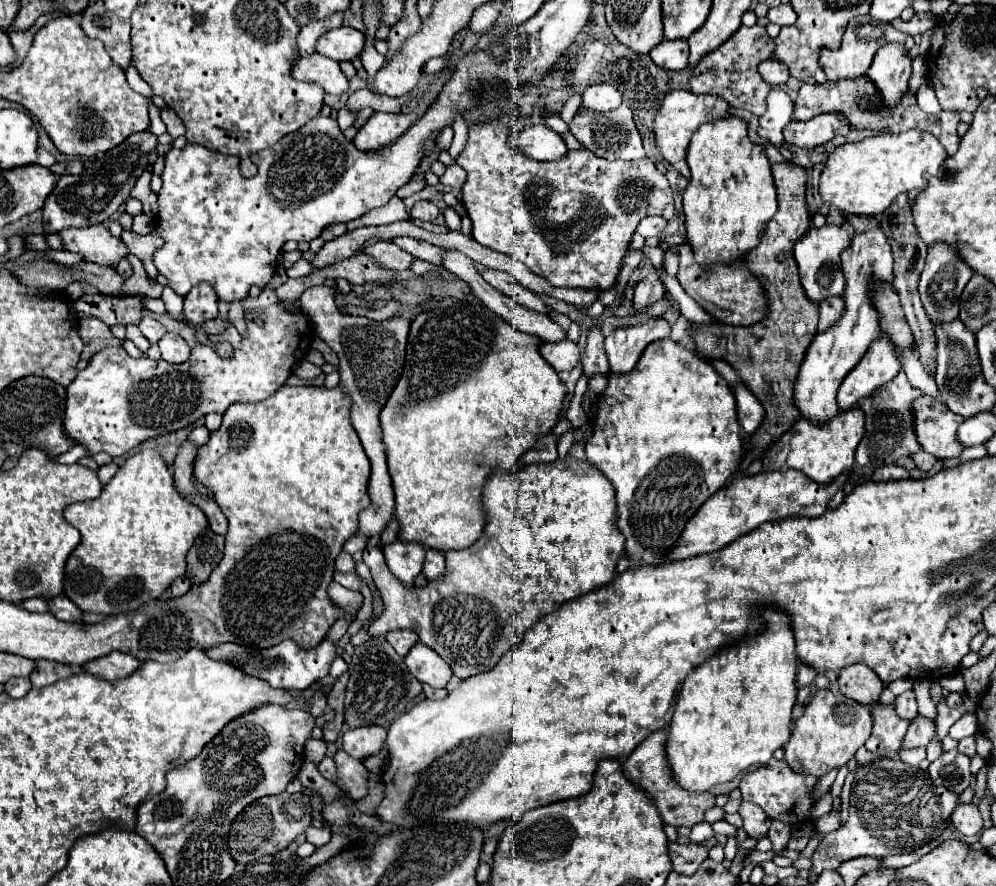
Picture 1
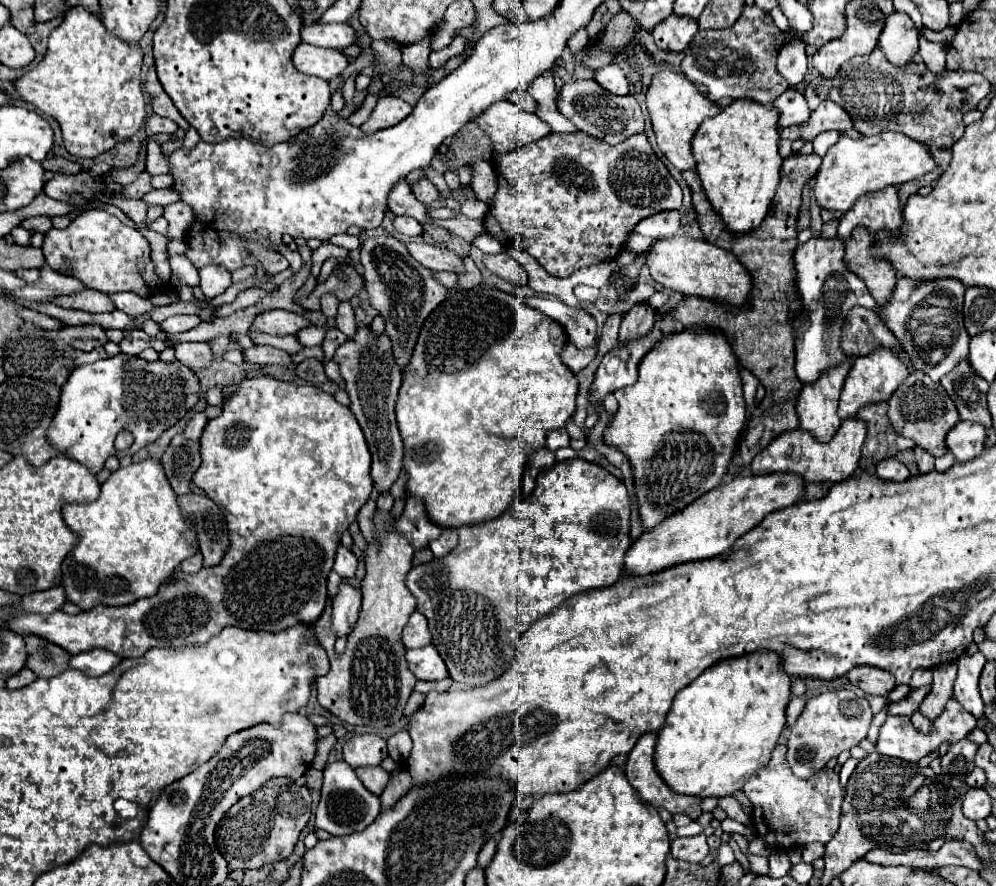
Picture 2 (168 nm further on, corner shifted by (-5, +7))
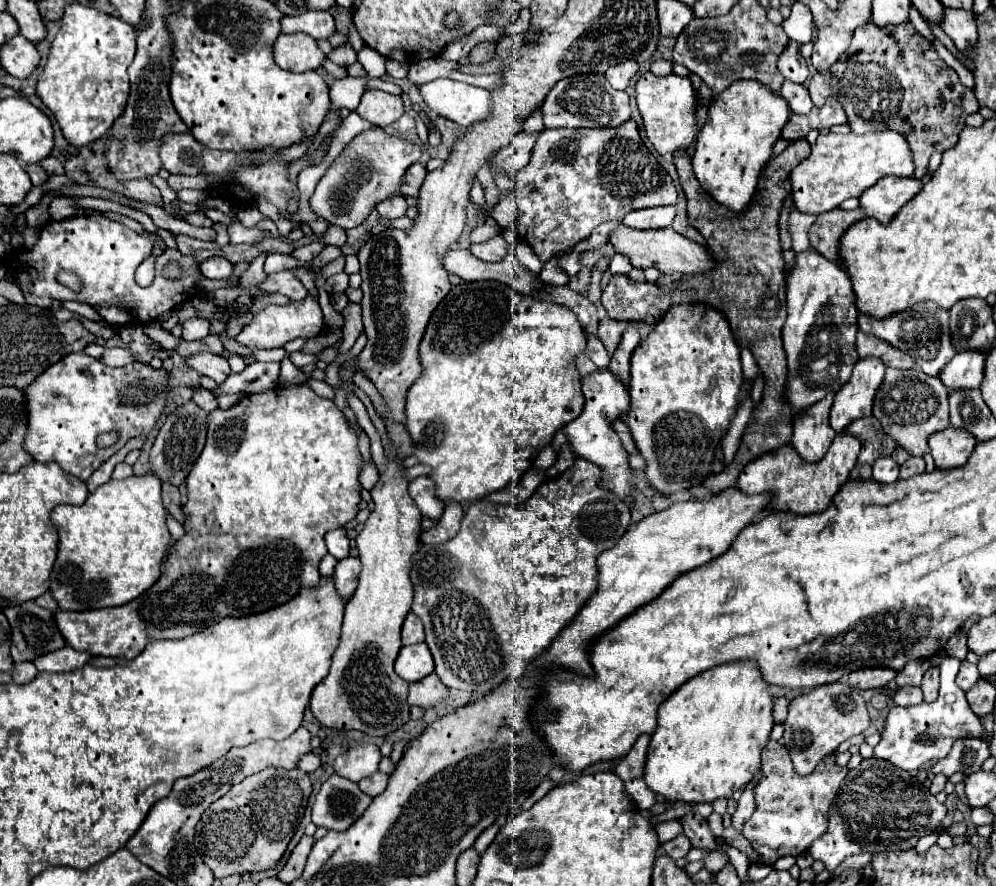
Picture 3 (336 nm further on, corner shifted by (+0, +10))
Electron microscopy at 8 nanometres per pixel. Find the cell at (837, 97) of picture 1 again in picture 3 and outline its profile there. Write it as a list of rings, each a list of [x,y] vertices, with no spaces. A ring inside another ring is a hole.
[[[910,20],[902,22],[902,26],[886,28],[866,22],[866,26],[854,32],[846,54],[842,54],[826,74],[816,72],[810,78],[808,90],[816,106],[828,96],[838,98],[854,134],[880,130],[896,130],[902,134],[912,150],[916,166],[914,178],[926,174],[928,160],[934,152],[956,146],[966,116],[980,108],[974,92],[938,58],[932,42],[922,38]]]

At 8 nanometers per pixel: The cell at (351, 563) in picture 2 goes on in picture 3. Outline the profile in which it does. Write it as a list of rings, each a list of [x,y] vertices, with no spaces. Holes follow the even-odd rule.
[[[336,528],[336,530],[328,532],[328,534],[324,536],[324,540],[326,540],[328,552],[330,552],[336,560],[346,558],[346,554],[348,554],[348,536],[346,536],[346,530],[344,530],[344,528]]]

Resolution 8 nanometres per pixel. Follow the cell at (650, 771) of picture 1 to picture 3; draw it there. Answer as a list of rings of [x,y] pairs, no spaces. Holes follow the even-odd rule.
[[[642,734],[634,746],[630,748],[630,752],[618,762],[618,766],[614,768],[614,774],[618,774],[624,782],[632,780],[632,778],[640,778],[644,774],[644,762],[646,762],[646,752],[648,752],[648,742],[650,736]]]

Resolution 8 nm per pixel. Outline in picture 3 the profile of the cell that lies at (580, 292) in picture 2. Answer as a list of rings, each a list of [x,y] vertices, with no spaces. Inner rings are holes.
[[[555,259],[544,265],[539,276],[543,282],[554,284],[556,286],[564,286],[569,282],[567,273],[558,266]]]

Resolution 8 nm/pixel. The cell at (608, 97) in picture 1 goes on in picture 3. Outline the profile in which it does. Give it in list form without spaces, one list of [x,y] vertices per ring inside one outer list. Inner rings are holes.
[[[618,62],[616,66],[610,66],[610,70],[606,70],[606,80],[616,88],[616,90],[624,90],[630,82],[630,78],[638,72],[638,62]]]

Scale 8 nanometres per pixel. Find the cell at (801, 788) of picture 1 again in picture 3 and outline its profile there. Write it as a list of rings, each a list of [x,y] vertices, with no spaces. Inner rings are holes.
[[[770,740],[762,750],[762,770],[764,776],[754,788],[756,812],[744,822],[742,834],[758,854],[758,864],[774,864],[782,856],[804,854],[810,844],[826,832],[828,810],[842,780],[848,776],[848,766],[838,766],[836,754],[832,754],[814,768],[814,774],[800,776],[794,770],[786,746]]]

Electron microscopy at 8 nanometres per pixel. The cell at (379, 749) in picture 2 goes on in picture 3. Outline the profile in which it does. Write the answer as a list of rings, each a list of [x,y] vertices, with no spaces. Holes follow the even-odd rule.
[[[362,742],[350,748],[348,752],[344,752],[342,756],[338,756],[334,762],[334,770],[338,776],[346,780],[360,782],[362,778],[368,778],[378,770],[378,762],[380,762],[378,746],[370,742]]]

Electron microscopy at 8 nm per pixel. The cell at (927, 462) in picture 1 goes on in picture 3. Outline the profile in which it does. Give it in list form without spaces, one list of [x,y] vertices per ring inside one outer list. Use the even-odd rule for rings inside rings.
[[[912,456],[910,460],[906,460],[902,466],[900,466],[900,478],[912,478],[916,474],[922,474],[926,470],[926,464],[920,456]]]

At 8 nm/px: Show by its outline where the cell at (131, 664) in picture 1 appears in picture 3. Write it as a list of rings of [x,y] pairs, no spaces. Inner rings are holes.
[[[64,646],[54,654],[44,654],[42,658],[34,658],[34,666],[40,672],[70,672],[84,666],[88,660],[90,660],[90,654]]]

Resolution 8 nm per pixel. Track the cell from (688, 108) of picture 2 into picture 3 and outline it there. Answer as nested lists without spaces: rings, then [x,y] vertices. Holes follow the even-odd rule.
[[[646,72],[636,82],[636,104],[644,120],[644,130],[652,146],[672,162],[672,154],[678,148],[688,148],[696,138],[696,118],[694,118],[694,88],[688,78],[668,74],[654,76]]]

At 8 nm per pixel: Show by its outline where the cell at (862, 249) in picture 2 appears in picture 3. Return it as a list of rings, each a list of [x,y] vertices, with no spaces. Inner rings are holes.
[[[834,208],[830,214],[820,214],[810,228],[810,244],[824,258],[838,262],[838,240],[856,220],[862,220],[866,212],[862,208],[856,210],[840,210]]]

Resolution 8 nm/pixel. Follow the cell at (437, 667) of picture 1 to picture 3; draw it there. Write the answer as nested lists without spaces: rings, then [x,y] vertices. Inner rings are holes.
[[[422,642],[412,646],[402,646],[394,668],[402,680],[416,682],[434,672],[434,660],[428,646]]]

